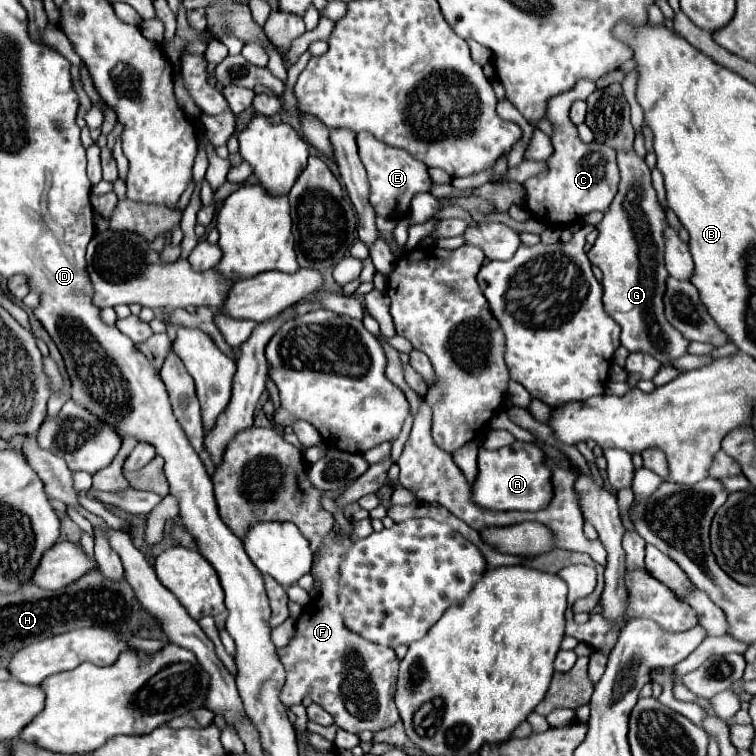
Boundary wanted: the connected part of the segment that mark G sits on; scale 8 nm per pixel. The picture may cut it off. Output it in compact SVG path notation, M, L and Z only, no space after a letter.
M617 153L617 163L621 169L619 191L609 205L603 221L597 223L599 237L591 247L589 261L603 271L603 307L605 313L621 327L621 345L631 353L647 353L669 365L667 357L687 355L689 341L669 325L663 311L665 295L665 211L657 203L655 189L651 185L651 171L645 161L629 153Z

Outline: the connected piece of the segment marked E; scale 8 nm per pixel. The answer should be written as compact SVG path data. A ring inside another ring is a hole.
M361 131L357 133L357 147L361 163L365 165L367 179L369 179L369 203L375 209L375 215L383 215L387 219L401 219L411 205L411 199L417 193L429 193L433 181L429 177L427 165L421 165L415 157L409 157L403 149L389 147L377 141L371 133Z

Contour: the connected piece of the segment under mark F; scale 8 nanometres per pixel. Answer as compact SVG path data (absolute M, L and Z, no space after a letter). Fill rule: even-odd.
M337 527L323 537L319 549L315 551L311 569L311 575L319 581L321 591L309 603L309 607L303 609L301 617L297 619L295 637L287 647L277 649L277 657L281 657L287 671L281 691L283 705L299 705L303 697L311 697L313 703L331 713L337 727L359 735L361 731L377 733L401 721L393 701L399 659L395 649L357 637L357 633L351 633L345 621L341 621L337 607L337 585L339 567L349 551L349 545L353 545L353 541Z

